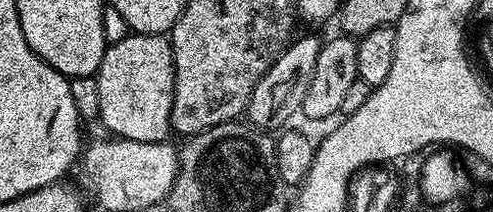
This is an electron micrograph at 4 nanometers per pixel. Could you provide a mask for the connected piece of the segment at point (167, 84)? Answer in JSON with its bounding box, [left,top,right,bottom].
[95,33,175,142]

